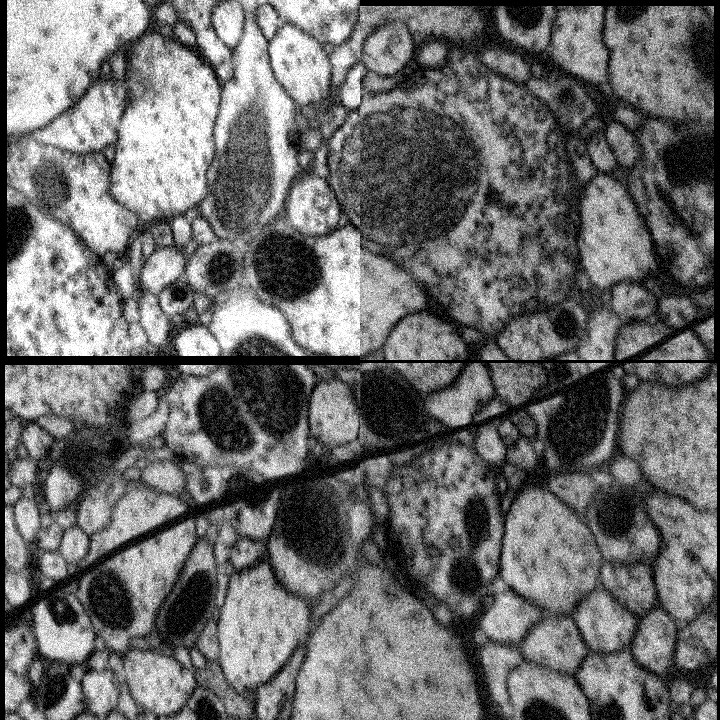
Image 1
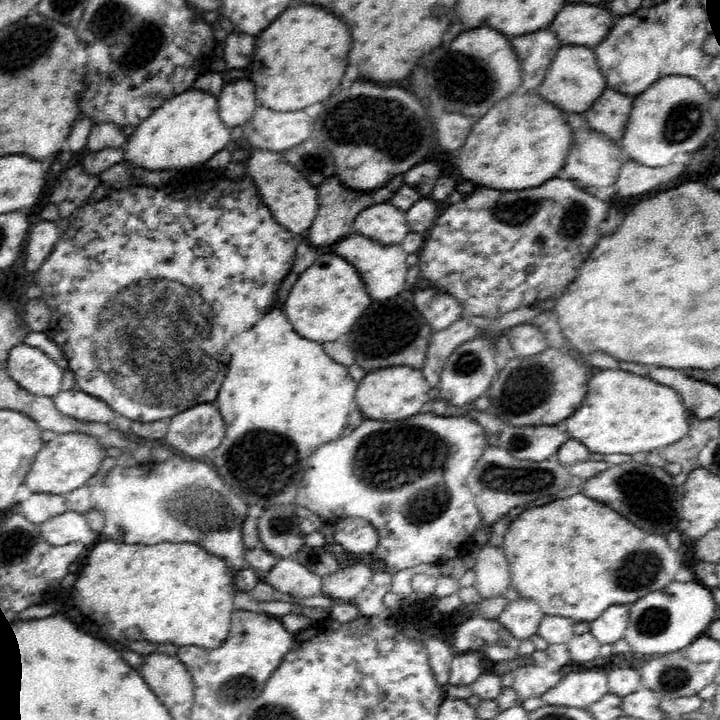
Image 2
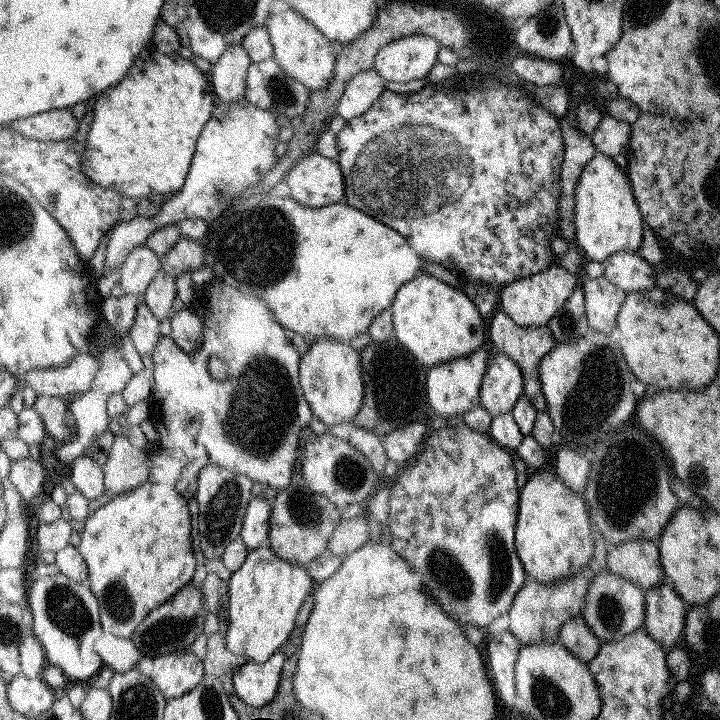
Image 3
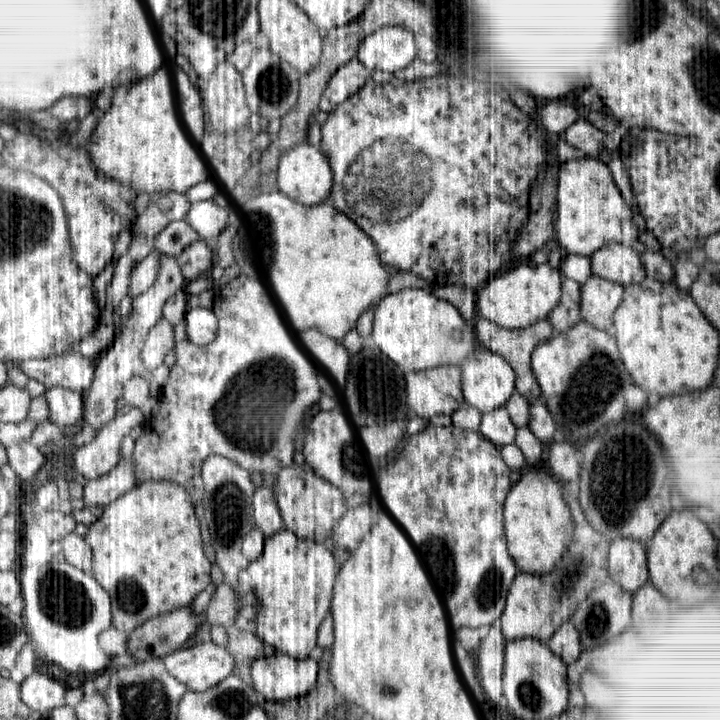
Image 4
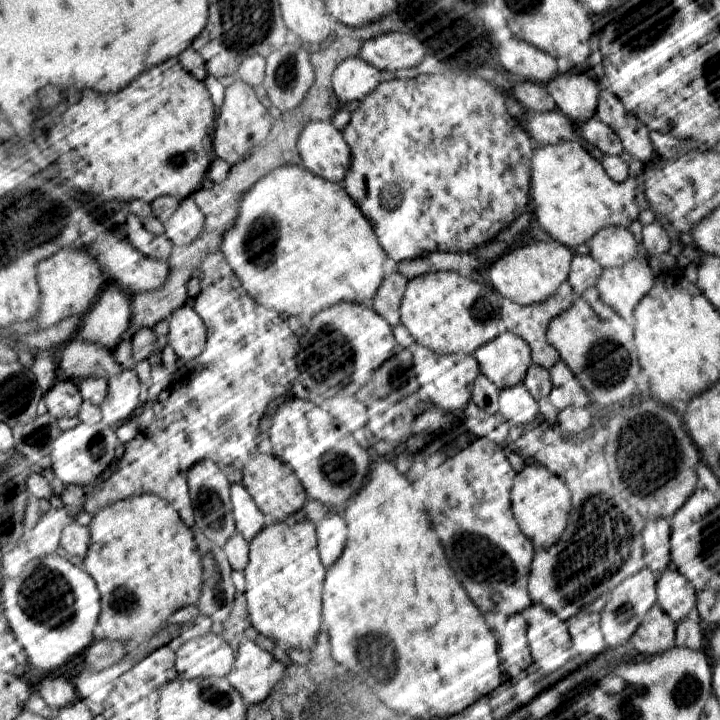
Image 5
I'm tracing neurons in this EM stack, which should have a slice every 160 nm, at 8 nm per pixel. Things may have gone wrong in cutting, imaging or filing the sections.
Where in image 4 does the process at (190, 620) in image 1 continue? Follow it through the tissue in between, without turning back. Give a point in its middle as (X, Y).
(160, 637)

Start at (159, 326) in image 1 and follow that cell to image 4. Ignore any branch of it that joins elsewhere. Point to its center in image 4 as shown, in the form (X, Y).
(161, 341)

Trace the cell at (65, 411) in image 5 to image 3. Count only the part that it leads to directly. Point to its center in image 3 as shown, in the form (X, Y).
(53, 412)

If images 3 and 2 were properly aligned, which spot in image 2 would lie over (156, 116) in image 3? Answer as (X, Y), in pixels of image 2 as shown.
(142, 591)

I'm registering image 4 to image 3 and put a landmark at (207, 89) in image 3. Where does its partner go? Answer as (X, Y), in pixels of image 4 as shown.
(195, 91)

